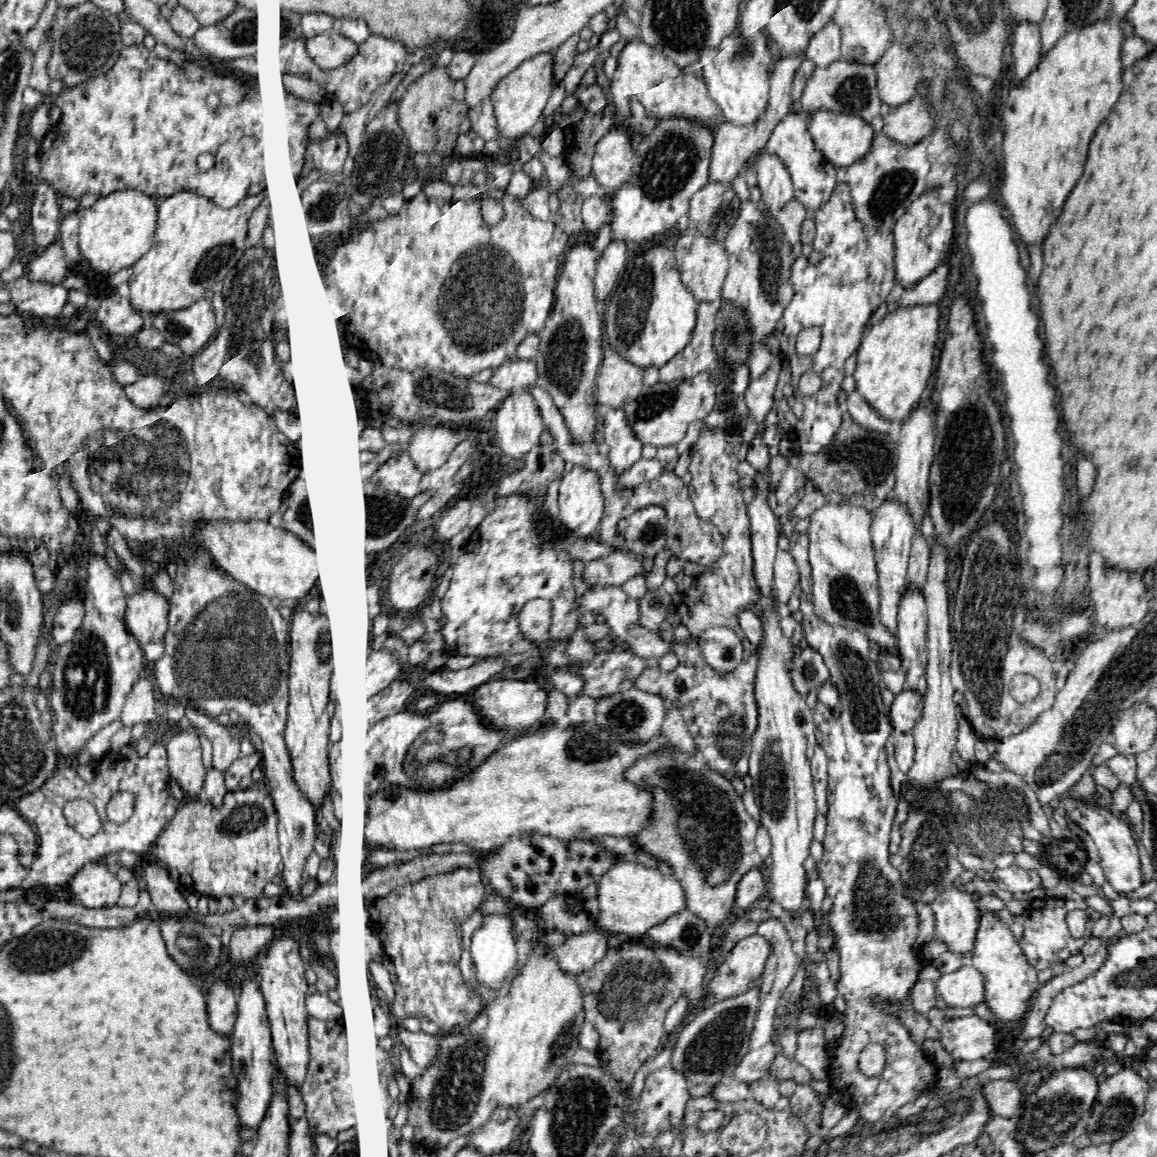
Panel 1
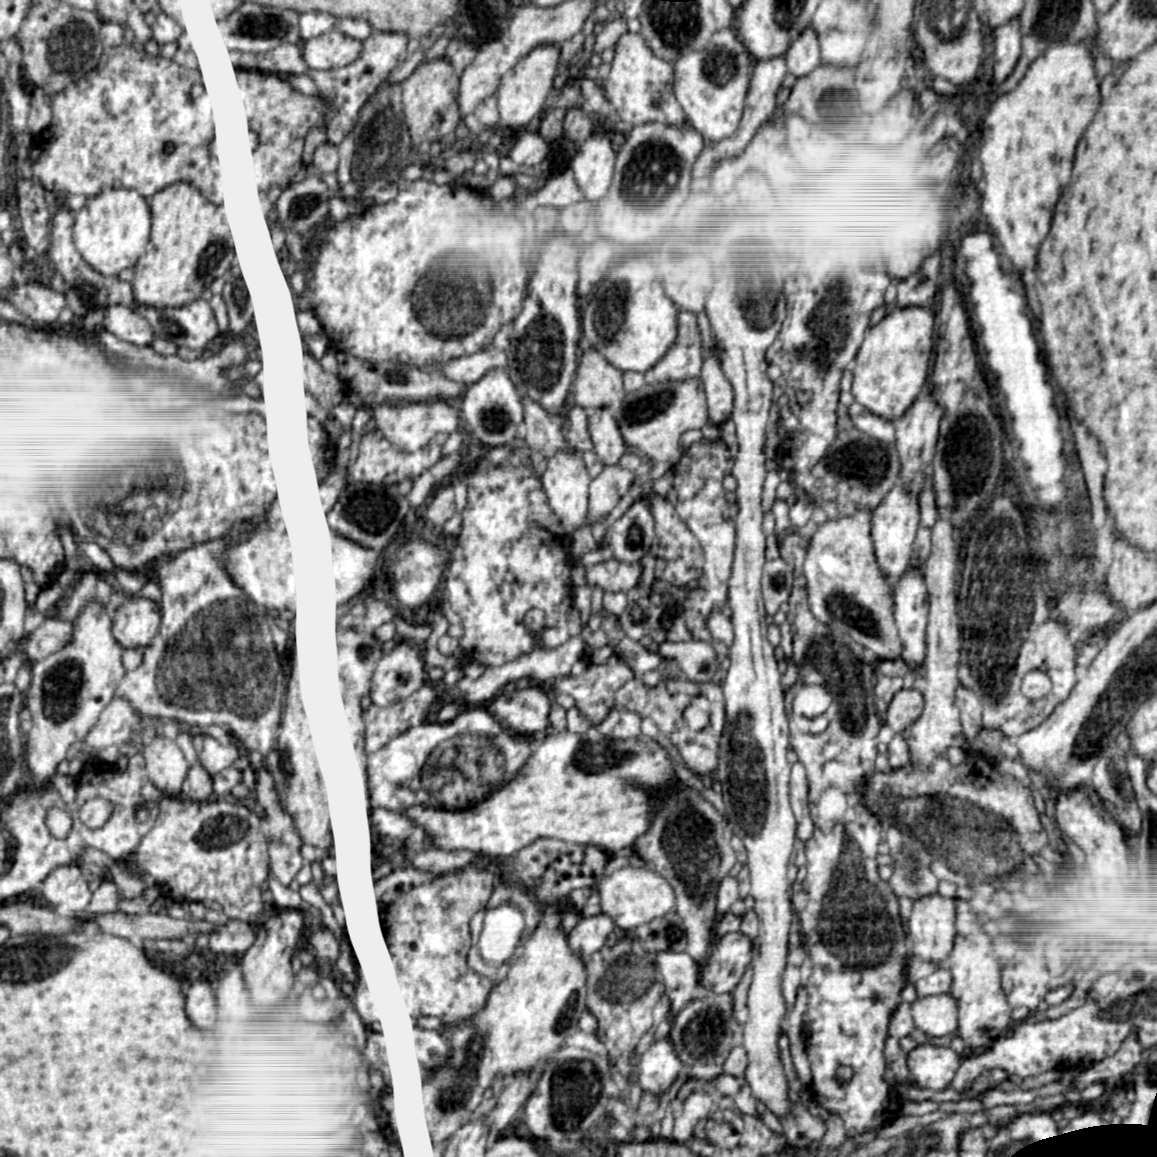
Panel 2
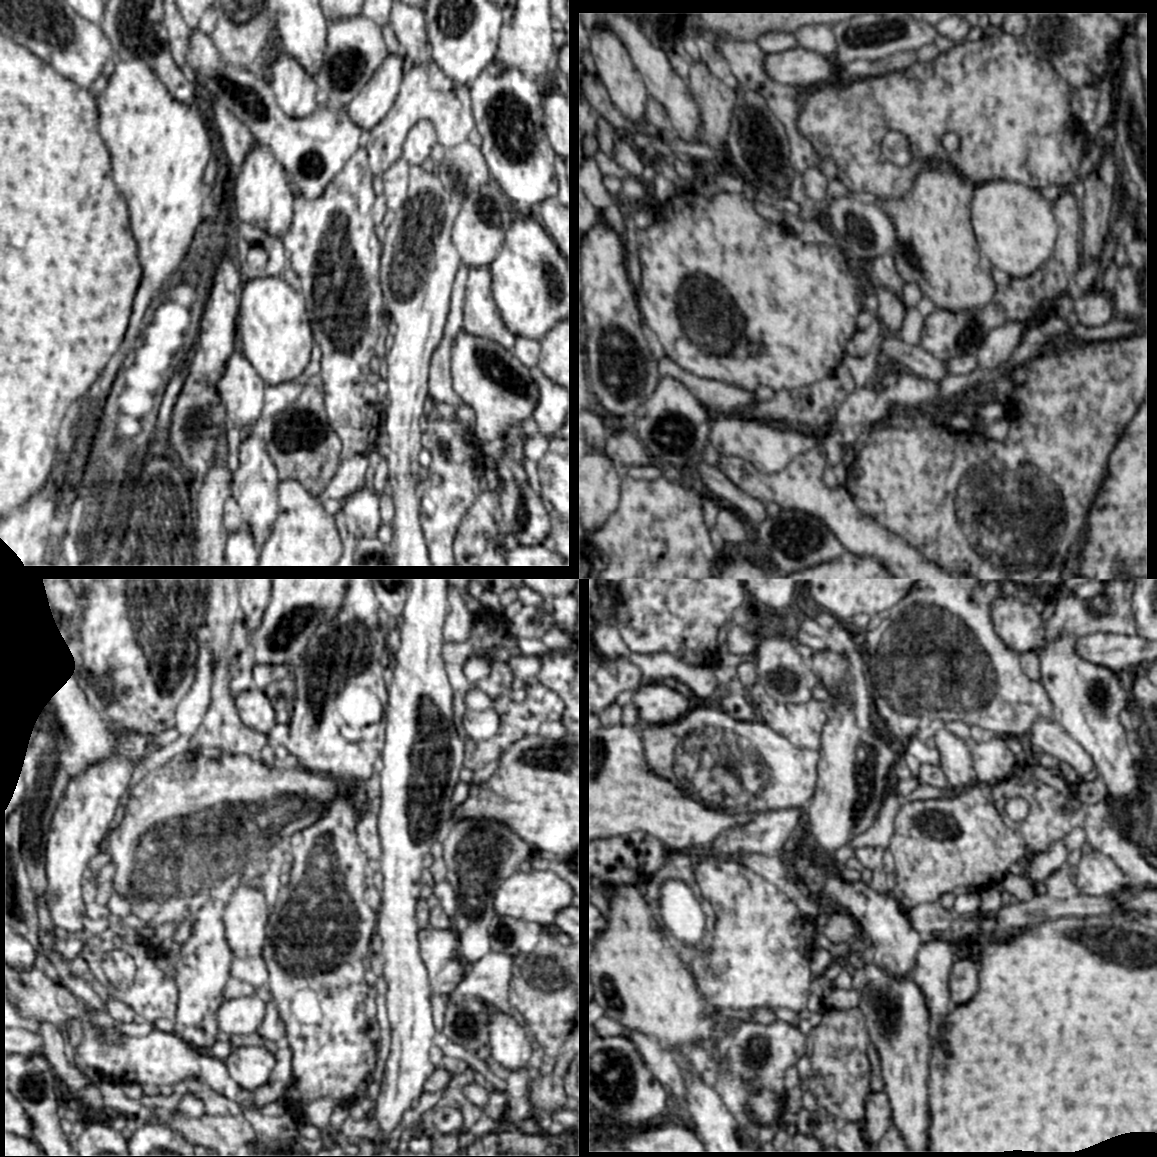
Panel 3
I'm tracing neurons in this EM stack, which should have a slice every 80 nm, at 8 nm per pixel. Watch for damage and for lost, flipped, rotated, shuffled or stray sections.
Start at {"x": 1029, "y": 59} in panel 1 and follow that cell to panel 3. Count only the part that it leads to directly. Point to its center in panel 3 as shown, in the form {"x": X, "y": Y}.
{"x": 178, "y": 35}

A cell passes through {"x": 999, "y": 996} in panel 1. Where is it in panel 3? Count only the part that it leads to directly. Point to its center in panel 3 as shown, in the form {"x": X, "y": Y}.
{"x": 204, "y": 963}

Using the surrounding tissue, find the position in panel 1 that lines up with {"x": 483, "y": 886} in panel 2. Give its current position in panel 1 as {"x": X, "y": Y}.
{"x": 468, "y": 883}

